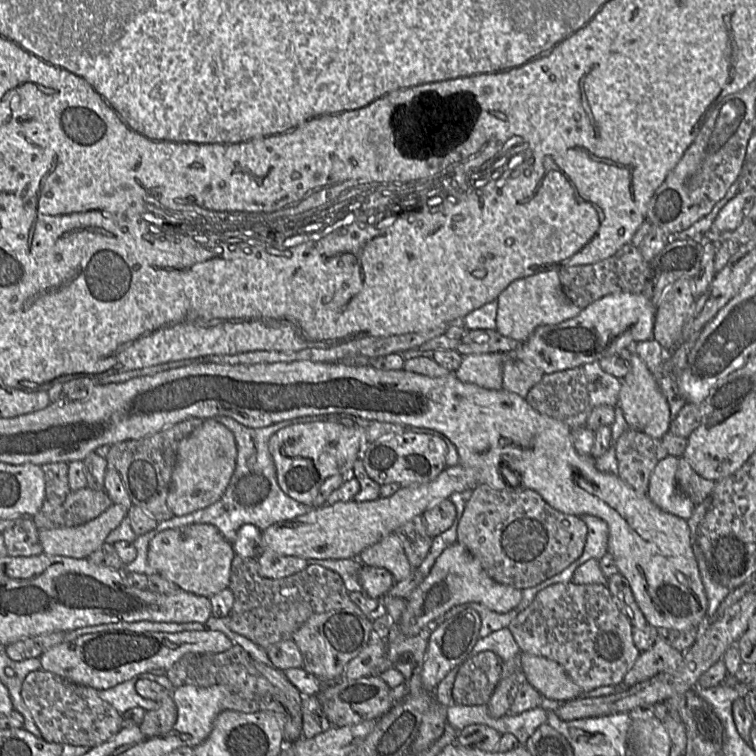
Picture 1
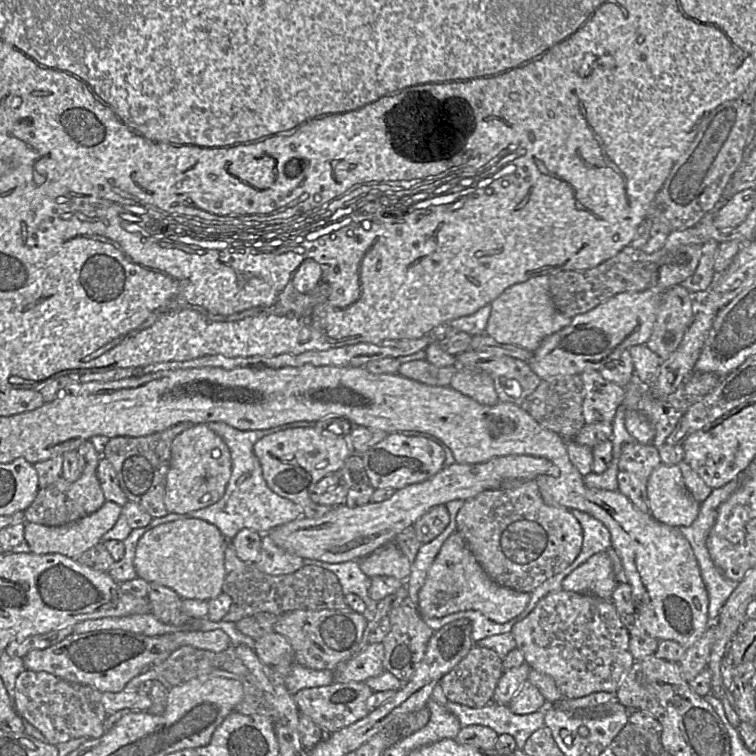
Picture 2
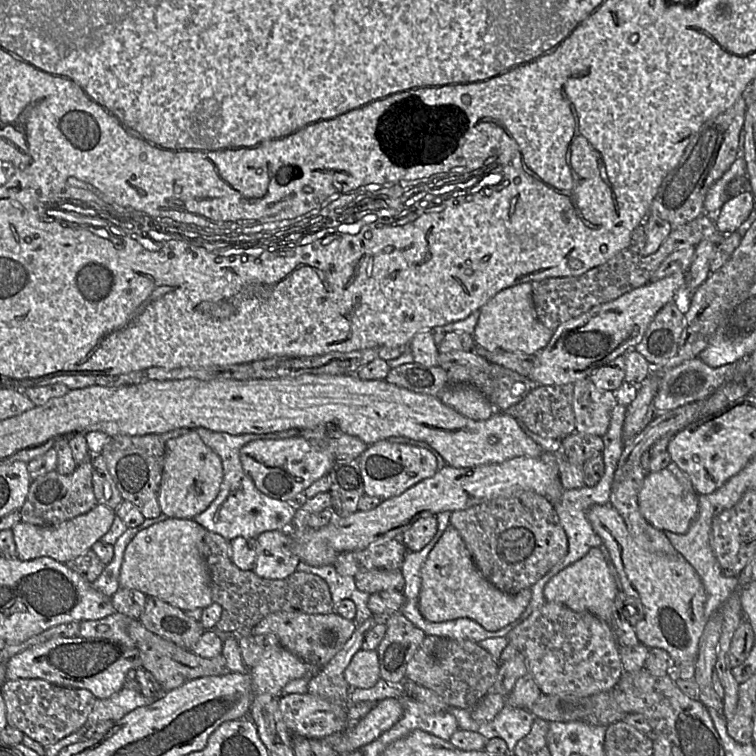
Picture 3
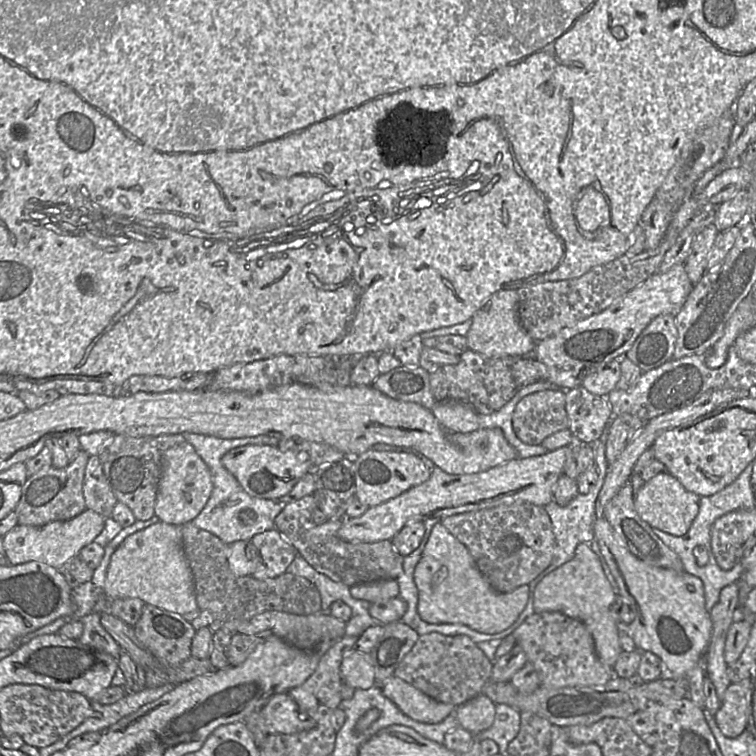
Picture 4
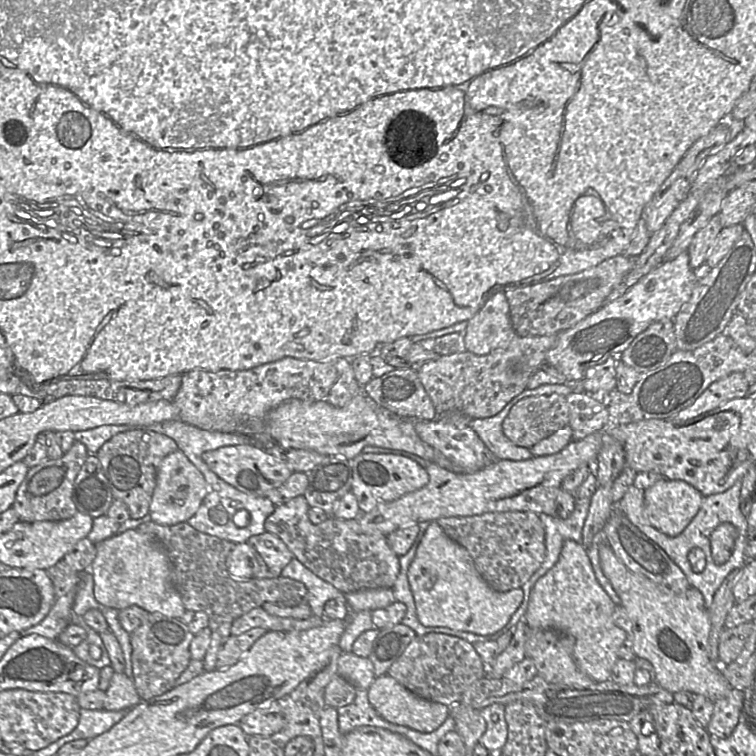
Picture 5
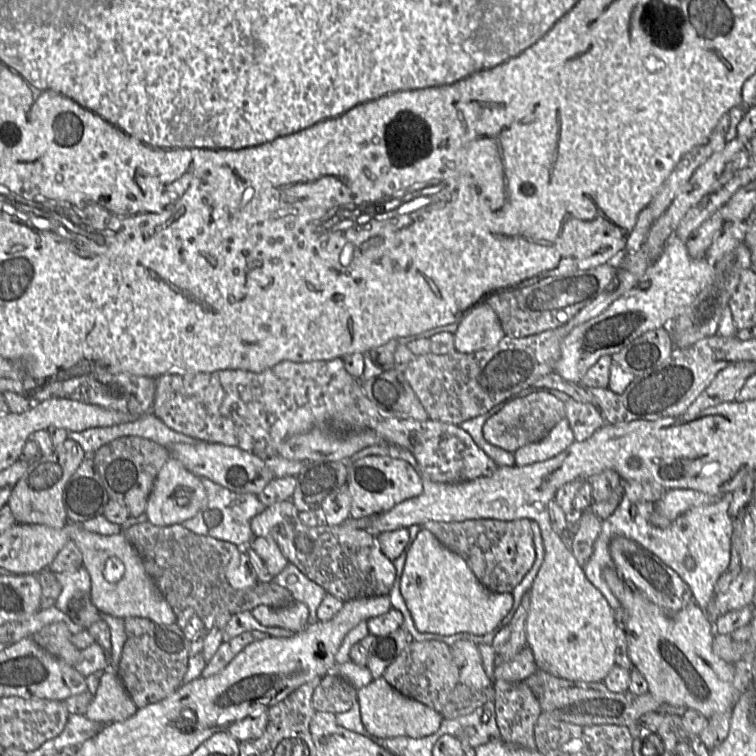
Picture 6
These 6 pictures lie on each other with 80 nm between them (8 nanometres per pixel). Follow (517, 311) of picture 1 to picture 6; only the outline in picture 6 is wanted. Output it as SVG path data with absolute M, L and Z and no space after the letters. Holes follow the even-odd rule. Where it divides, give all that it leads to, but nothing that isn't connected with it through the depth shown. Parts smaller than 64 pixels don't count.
M481 302L458 323L454 346L457 352L471 353L497 346L504 336L495 311Z

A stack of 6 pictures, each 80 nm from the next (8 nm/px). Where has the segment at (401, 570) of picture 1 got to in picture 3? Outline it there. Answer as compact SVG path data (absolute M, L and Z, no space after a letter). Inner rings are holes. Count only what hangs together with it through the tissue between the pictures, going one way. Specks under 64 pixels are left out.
M400 569L360 571L354 578L356 587L368 594L391 590L402 591L405 582Z

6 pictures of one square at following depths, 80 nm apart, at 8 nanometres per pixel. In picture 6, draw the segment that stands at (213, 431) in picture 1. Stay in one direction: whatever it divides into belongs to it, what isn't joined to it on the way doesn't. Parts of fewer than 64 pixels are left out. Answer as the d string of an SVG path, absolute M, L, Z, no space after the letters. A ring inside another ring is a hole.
M169 457L159 471L149 494L145 513L148 521L156 526L181 524L194 517L207 502L207 495L201 479L187 470L174 457Z

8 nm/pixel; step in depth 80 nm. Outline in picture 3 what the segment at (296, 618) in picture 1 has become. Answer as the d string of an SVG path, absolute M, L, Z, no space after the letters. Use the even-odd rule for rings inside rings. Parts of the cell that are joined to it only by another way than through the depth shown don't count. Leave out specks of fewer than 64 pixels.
M207 531L201 543L201 555L211 581L212 600L222 607L216 632L252 635L251 629L267 615L279 611L300 611L308 614L328 614L335 610L327 582L318 575L295 571L282 579L265 579L253 570L239 569L231 559L230 542L221 535Z

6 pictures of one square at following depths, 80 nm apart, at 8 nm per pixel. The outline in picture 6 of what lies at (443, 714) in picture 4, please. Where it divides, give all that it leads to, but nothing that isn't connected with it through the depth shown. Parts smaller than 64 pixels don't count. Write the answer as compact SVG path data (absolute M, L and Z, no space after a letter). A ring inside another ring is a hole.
M382 676L373 679L368 685L357 690L357 702L361 720L373 739L389 738L398 735L420 738L436 732L443 721L435 709L394 689Z

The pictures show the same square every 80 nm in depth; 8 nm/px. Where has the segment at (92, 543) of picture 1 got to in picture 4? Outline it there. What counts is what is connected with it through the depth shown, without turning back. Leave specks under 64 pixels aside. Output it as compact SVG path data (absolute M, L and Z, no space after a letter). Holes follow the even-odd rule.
M86 509L72 519L50 522L44 526L17 524L2 537L4 555L12 565L37 561L58 569L68 560L78 556L83 547L94 542L104 528L105 519L97 512Z

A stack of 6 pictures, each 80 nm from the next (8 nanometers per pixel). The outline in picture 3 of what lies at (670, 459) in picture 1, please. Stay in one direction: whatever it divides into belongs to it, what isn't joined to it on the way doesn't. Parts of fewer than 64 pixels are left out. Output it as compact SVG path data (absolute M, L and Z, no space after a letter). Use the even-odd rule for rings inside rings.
M668 467L649 473L638 494L638 507L642 516L656 529L684 534L699 510L698 494L686 489Z

